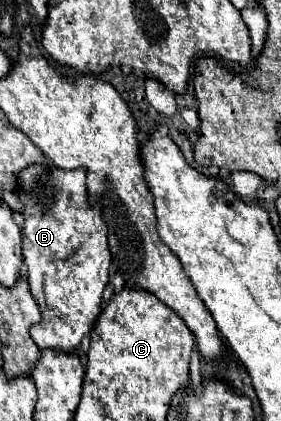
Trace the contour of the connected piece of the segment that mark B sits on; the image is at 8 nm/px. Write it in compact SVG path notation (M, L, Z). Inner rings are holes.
M52 163L48 167L28 167L20 173L20 189L16 193L24 203L24 263L30 283L30 293L36 299L42 321L30 335L40 349L58 349L62 353L72 353L82 339L90 333L94 321L102 313L102 291L108 285L110 269L110 249L108 249L108 231L102 221L100 207L88 205L86 191L86 171L58 171Z

